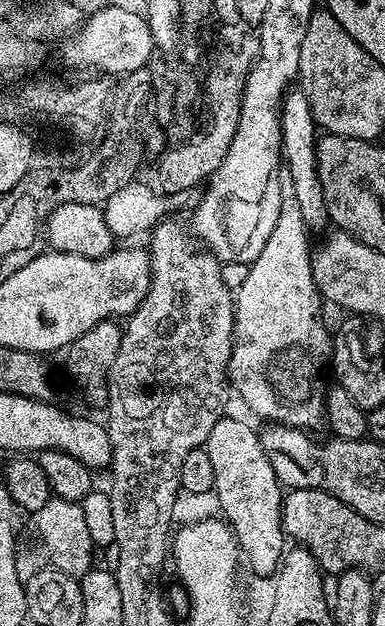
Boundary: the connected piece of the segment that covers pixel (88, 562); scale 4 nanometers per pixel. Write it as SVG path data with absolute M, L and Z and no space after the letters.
M53 496L43 508L32 513L31 524L34 524L39 542L33 548L22 547L16 556L17 576L26 582L42 569L53 567L80 580L92 569L95 547L89 536L85 516L80 503Z

